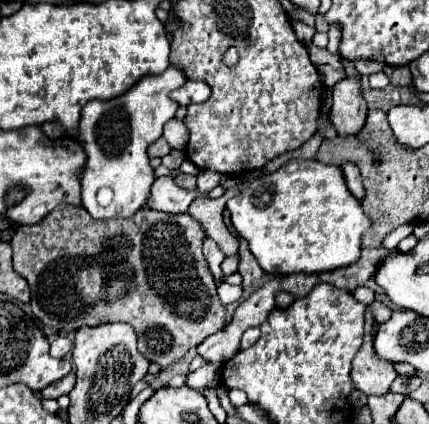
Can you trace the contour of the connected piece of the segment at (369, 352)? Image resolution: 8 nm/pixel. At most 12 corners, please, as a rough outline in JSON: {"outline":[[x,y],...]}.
{"outline":[[374,327],[352,361],[352,383],[364,395],[384,395],[396,379],[394,363],[372,347]]}

